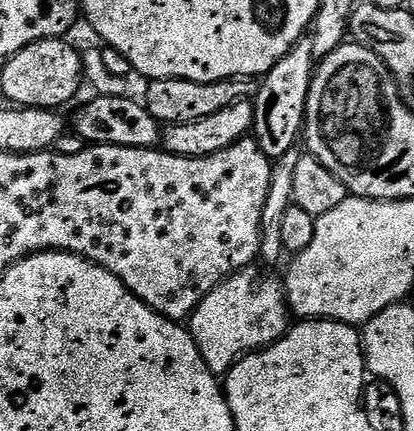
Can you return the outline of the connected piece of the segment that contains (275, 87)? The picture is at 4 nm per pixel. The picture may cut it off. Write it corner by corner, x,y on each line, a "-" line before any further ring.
306,36
291,48
291,52
287,52
287,56
283,56
283,60
279,60
279,64
275,64
275,68
271,68
260,79
259,92
252,99
255,112
252,131
260,150
270,160
281,158
284,152
298,143
305,125
305,109
314,73
313,40

